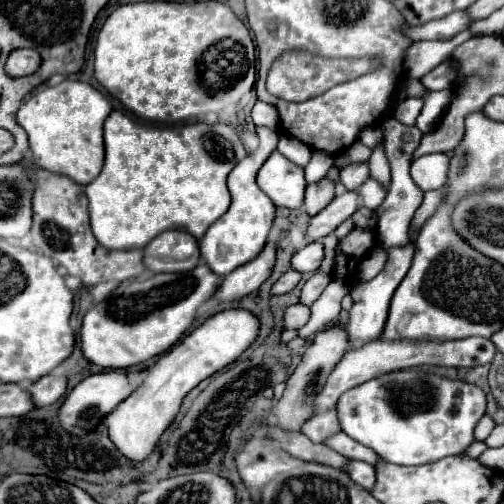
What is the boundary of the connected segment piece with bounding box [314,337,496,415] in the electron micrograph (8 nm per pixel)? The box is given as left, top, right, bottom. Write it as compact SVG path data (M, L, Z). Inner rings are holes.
M466 337L466 339L458 339L458 341L446 341L446 343L416 343L416 345L390 345L384 341L374 341L368 343L366 347L360 349L348 349L342 357L342 361L336 363L336 367L332 369L328 381L322 385L322 391L318 393L318 403L314 403L314 415L320 415L324 411L330 411L338 397L356 387L362 385L370 379L376 379L378 375L390 373L390 371L400 371L400 369L408 369L408 367L418 367L418 365L444 365L444 367L476 367L476 365L486 365L494 359L496 347L490 339L486 337Z

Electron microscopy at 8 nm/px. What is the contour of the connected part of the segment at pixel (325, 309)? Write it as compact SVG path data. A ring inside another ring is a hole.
M332 279L326 289L324 295L320 295L320 299L310 307L312 309L312 317L310 321L298 331L298 337L306 339L318 331L322 331L326 325L334 325L338 323L340 317L340 301L344 295L350 293L350 283L338 283L338 279Z

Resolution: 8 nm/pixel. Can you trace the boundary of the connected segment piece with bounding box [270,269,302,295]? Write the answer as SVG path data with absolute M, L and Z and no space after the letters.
M294 269L286 271L286 273L284 273L284 275L282 275L274 285L272 285L270 293L272 293L272 295L284 295L284 293L290 293L290 291L298 285L300 277L302 277L302 273L294 271Z

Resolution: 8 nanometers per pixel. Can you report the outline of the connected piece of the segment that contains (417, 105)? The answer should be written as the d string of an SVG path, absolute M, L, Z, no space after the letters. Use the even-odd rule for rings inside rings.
M408 97L406 101L402 101L398 105L398 109L394 111L394 117L404 123L404 125L414 126L416 122L416 117L422 109L422 101L420 99L414 99L414 97Z

